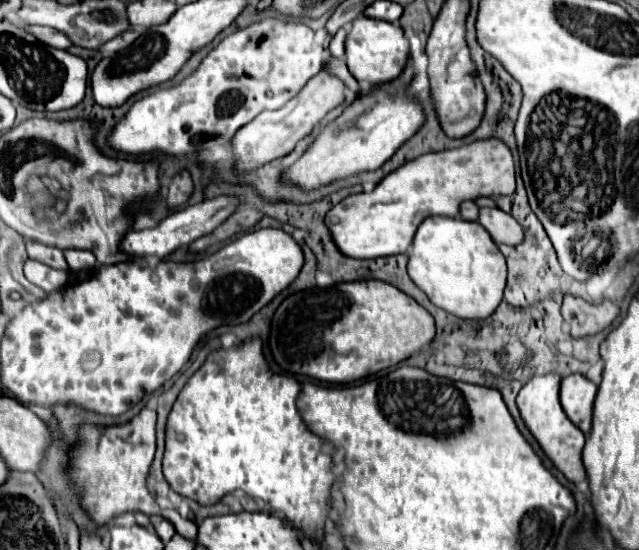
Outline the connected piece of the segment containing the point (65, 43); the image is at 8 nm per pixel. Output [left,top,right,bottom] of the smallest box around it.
[24,25,72,49]

